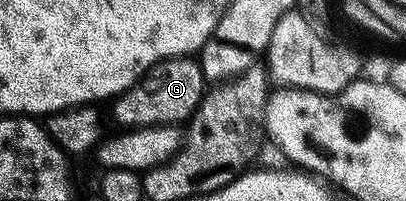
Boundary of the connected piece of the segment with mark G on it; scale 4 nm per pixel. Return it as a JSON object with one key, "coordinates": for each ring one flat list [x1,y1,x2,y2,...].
{"coordinates":[[196,57,169,58,153,67,140,82,112,103,113,118,126,131,142,130,148,126,181,126,196,114,206,93,203,68]]}

